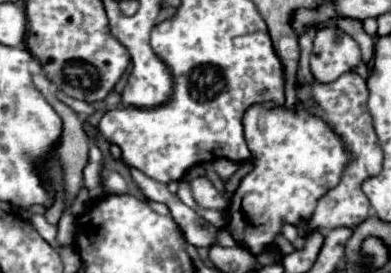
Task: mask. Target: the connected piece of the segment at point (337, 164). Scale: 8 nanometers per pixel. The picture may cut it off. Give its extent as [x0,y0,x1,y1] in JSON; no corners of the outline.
[225,102,353,256]

